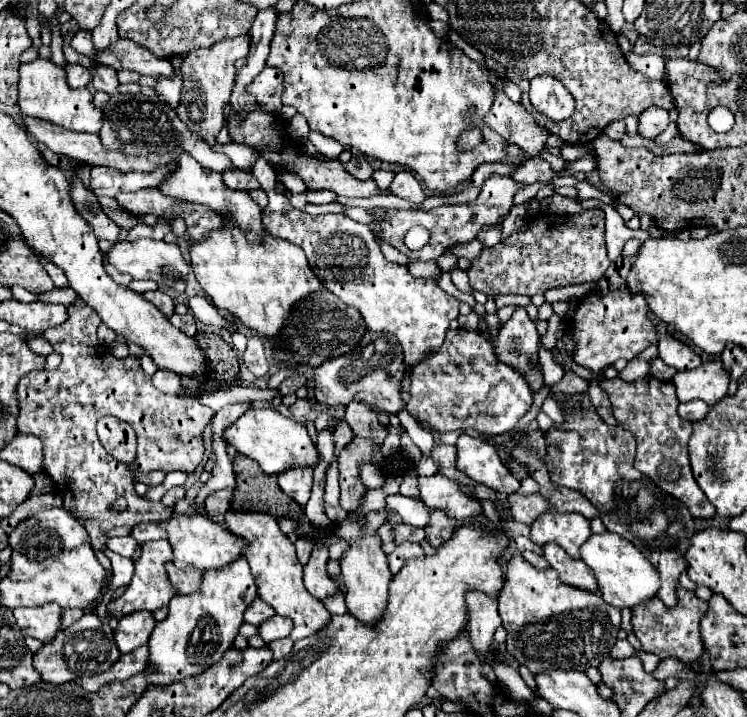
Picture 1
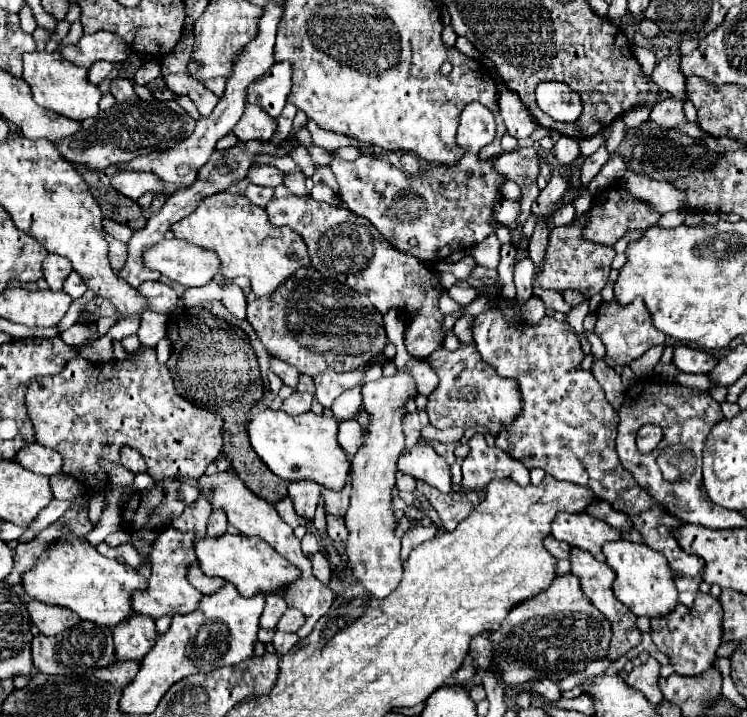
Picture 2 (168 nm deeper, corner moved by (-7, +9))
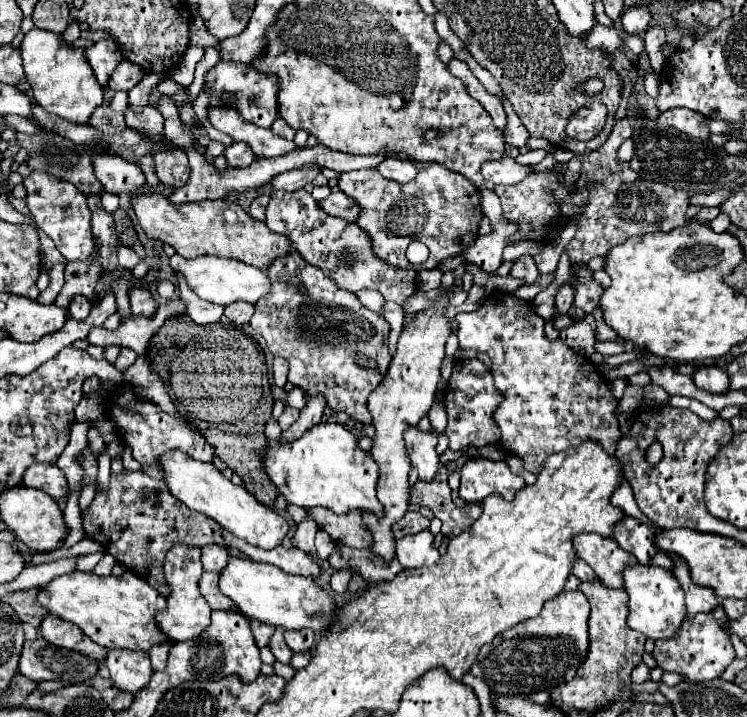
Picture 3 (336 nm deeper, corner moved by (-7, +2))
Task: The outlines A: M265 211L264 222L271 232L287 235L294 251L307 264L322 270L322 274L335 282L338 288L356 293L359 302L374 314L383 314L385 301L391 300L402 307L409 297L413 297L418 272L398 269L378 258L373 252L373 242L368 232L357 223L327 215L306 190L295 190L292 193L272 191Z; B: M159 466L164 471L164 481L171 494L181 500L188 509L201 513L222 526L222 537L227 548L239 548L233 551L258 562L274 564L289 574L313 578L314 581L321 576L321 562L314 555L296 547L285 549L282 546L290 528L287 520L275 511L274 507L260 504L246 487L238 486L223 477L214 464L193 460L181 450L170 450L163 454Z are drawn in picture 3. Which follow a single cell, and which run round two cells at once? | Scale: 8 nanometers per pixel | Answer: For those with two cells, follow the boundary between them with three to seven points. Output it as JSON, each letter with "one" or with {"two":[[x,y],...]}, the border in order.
{"A":{"two":[[356,293],[362,289],[369,288],[376,290],[386,300]]},"B":{"two":[[223,530],[225,528],[237,537],[259,548],[273,549],[281,546]]}}

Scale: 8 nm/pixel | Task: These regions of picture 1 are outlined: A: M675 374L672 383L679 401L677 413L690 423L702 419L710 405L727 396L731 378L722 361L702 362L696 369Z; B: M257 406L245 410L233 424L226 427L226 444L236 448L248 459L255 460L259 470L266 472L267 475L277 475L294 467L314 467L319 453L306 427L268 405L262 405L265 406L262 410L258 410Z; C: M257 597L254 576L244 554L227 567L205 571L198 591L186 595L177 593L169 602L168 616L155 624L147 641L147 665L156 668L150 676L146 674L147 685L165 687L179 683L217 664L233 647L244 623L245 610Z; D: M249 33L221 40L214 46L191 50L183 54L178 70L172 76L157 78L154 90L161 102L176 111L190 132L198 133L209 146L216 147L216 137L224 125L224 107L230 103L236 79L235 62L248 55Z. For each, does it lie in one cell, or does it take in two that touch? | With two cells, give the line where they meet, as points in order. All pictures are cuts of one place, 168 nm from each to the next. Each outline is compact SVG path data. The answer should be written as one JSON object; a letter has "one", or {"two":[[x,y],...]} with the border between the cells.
{"A":{"two":[[679,403],[703,400],[709,405]]},"B":"one","C":"one","D":{"two":[[179,70],[182,75],[182,85],[176,110]]}}

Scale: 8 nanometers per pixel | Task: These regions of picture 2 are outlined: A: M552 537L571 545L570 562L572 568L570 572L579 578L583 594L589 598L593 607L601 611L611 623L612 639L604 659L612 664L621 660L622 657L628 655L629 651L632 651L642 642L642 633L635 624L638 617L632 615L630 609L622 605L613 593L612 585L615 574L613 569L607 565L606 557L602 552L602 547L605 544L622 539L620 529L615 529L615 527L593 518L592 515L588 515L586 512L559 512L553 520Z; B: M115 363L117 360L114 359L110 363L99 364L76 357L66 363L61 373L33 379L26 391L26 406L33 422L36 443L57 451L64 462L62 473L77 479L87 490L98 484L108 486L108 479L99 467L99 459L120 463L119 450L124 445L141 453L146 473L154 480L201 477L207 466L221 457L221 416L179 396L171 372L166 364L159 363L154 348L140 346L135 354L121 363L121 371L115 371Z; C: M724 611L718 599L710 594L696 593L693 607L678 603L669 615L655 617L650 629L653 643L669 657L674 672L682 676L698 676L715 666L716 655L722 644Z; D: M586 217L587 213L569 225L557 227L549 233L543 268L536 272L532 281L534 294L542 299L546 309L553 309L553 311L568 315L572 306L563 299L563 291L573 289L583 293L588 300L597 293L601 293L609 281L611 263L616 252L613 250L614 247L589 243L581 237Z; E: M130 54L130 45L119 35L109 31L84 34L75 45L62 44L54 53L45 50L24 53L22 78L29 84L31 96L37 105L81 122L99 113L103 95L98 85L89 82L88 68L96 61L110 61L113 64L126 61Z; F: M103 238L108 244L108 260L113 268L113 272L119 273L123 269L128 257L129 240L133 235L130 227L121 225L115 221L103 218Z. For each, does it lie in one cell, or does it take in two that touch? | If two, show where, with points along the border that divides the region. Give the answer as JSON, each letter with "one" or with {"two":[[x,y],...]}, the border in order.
{"A":{"two":[[571,548],[576,546],[587,550],[596,558],[605,562]]},"B":"one","C":"one","D":{"two":[[535,277],[535,280],[542,287],[561,292]]},"E":{"two":[[58,49],[69,61],[87,68]]},"F":{"two":[[103,230],[115,238],[126,245]]}}

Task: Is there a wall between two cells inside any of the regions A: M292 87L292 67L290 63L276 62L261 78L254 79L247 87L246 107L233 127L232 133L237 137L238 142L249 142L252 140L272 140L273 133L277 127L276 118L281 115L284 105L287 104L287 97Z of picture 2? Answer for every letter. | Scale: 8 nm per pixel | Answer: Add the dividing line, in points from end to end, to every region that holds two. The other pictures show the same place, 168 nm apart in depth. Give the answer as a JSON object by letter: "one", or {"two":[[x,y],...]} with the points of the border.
{"A":{"two":[[246,103],[257,105],[275,118]]}}

